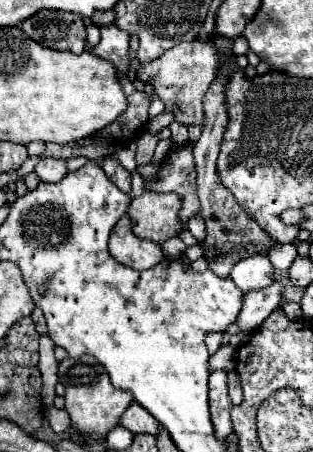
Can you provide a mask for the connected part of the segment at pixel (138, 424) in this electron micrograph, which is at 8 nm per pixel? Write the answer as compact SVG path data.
M133 402L121 416L119 426L127 428L133 434L157 434L159 422L149 412L145 412L145 408L141 408L137 402Z

